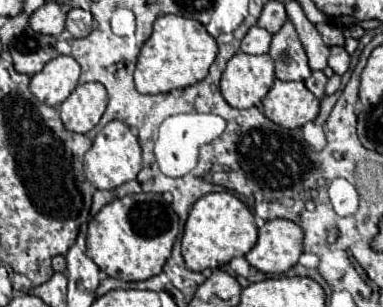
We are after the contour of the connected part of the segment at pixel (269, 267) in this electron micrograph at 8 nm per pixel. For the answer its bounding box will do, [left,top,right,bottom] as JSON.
[245,219,303,275]

